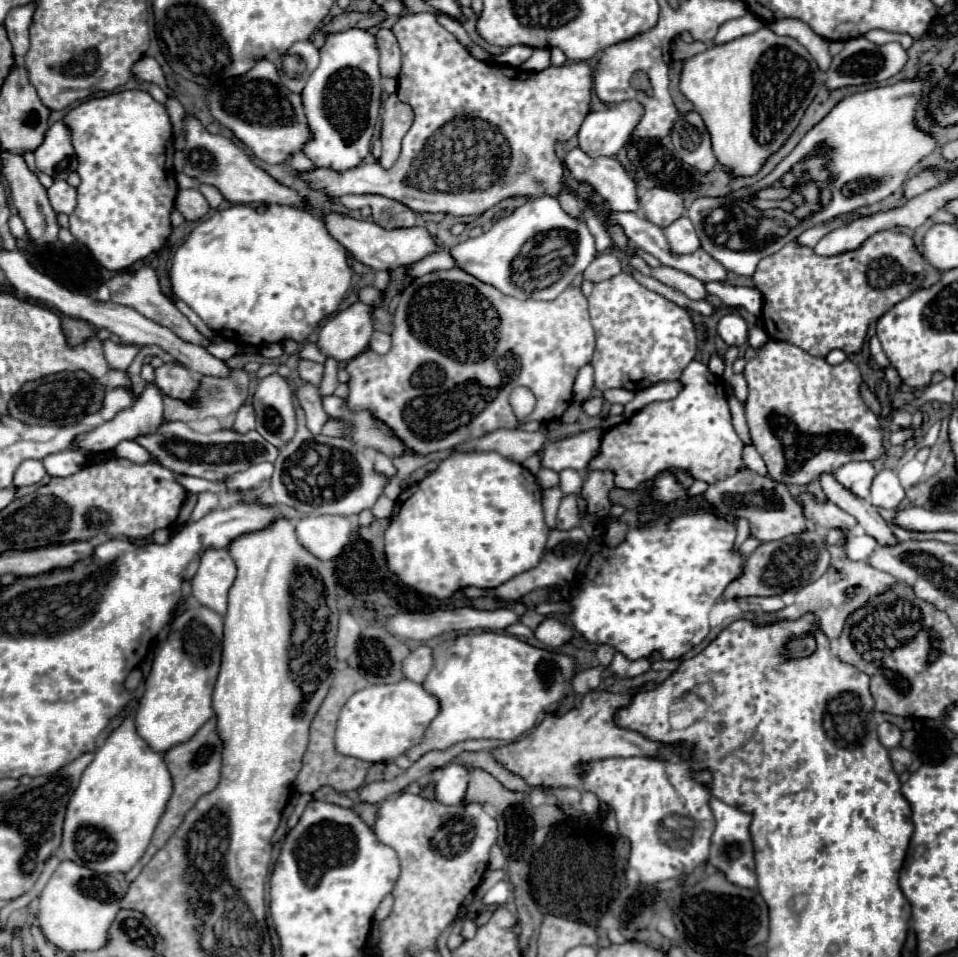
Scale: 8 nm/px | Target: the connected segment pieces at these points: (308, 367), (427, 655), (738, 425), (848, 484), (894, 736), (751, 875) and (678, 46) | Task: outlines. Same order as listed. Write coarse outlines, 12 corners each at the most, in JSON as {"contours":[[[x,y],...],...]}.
{"contours":[[[303,359],[299,377],[313,385],[321,383],[323,363]],[[413,649],[401,663],[405,679],[425,681],[431,649]],[[729,399],[733,427],[745,445],[751,445],[751,435],[745,423],[745,407]],[[849,461],[835,479],[861,499],[877,471],[869,461]],[[879,723],[877,735],[887,749],[897,747],[901,741],[899,727]],[[717,797],[707,863],[755,889],[753,819]],[[703,41],[673,43],[671,55],[677,61],[707,49]]]}

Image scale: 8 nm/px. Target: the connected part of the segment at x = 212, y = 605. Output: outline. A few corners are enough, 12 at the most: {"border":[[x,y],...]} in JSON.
{"border":[[207,549],[193,597],[219,615],[237,567],[227,549]]}

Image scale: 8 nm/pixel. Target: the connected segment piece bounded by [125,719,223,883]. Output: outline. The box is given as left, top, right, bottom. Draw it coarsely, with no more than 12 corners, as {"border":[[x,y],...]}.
{"border":[[209,719],[163,755],[173,795],[131,883],[201,795],[217,787],[221,739]]}

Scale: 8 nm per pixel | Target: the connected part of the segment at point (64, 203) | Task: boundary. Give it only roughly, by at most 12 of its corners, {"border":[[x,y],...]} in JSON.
{"border":[[67,181],[49,187],[57,213],[71,213],[77,205],[77,189]]}

